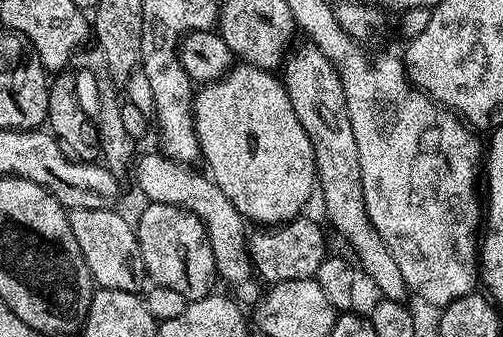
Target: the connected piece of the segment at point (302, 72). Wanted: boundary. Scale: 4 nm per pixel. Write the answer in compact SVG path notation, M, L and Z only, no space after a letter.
M308 42L299 44L283 61L283 83L287 98L291 98L291 106L299 118L299 126L303 126L303 130L307 130L307 138L311 138L317 167L319 200L321 196L330 222L349 239L349 244L357 255L355 260L360 271L365 271L366 278L381 291L380 295L386 300L404 301L407 289L403 274L399 271L399 262L395 262L391 250L387 250L383 238L379 238L365 209L359 146L355 146L355 134L351 131L351 118L347 114L347 98L343 94L341 76L337 73L337 67L323 54L323 50Z

